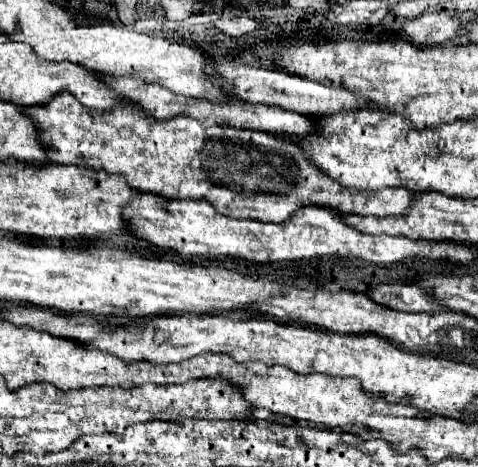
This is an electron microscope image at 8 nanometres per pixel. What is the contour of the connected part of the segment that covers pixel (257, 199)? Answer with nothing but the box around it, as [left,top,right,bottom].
[23,94,417,224]

